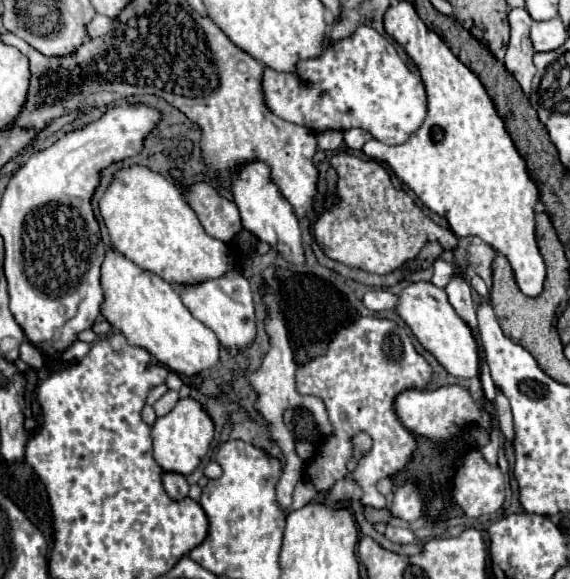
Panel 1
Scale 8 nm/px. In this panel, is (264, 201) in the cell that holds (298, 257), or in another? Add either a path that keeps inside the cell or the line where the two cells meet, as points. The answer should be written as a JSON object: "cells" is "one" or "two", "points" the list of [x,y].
{"cells":"one","points":[[295,250]]}

